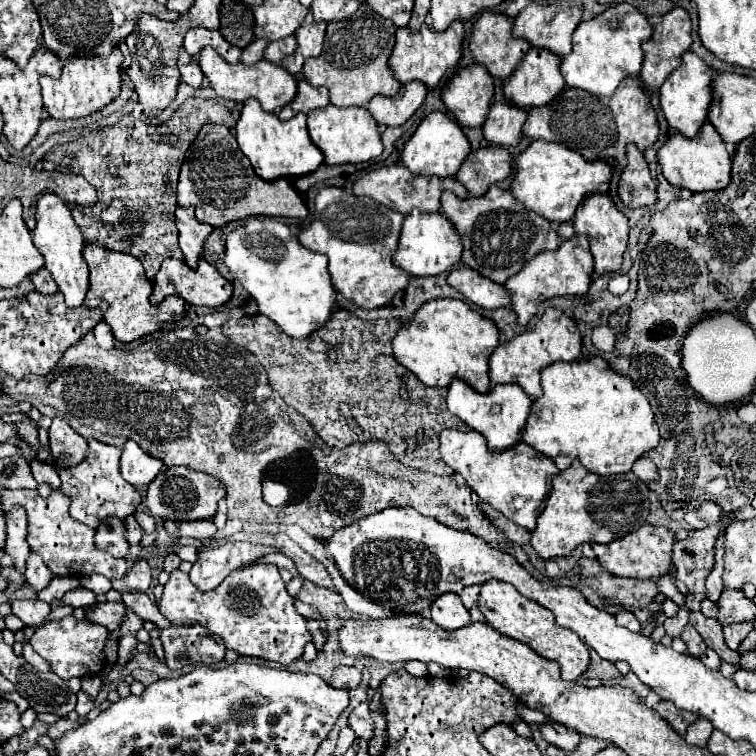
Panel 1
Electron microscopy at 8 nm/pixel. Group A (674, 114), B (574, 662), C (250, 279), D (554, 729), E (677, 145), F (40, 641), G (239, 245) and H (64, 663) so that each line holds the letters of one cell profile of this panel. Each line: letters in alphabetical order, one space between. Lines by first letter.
A
B
C G
D
E
F H

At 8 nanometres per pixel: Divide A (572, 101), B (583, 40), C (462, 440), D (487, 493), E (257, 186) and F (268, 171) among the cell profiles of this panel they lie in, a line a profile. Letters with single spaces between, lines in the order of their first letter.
A
B
C D
E
F

